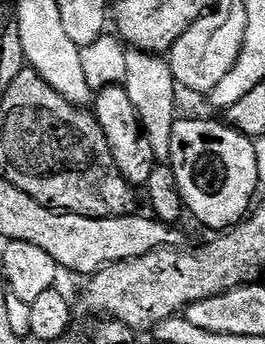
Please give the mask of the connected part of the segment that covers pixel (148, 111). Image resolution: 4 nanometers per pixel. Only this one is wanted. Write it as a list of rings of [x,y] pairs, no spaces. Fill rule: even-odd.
[[[129,50],[126,54],[126,78],[122,86],[130,94],[130,102],[134,102],[138,110],[142,135],[148,142],[148,148],[154,150],[157,161],[167,161],[170,154],[170,134],[174,134],[174,126],[178,119],[178,85],[172,77],[171,63],[160,54]]]

